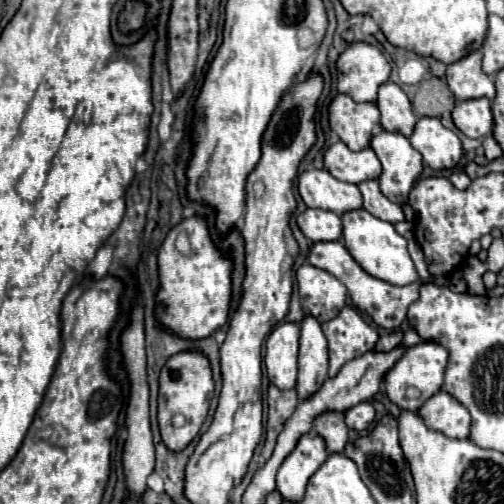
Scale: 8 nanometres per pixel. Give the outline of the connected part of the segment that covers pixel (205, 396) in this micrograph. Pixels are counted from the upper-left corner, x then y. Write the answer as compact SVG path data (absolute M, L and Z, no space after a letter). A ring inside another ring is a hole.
M178 353L172 355L160 373L160 395L158 395L158 425L164 445L178 453L184 451L190 441L198 435L210 407L210 399L214 395L214 381L210 373L210 363L202 353ZM182 413L186 417L184 427L172 427L172 415Z

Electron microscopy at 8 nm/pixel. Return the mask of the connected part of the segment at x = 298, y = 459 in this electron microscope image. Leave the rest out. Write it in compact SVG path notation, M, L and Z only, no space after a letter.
M306 433L298 439L294 451L280 465L276 487L284 499L300 501L308 479L318 471L318 467L328 459L330 451L324 437L316 433Z

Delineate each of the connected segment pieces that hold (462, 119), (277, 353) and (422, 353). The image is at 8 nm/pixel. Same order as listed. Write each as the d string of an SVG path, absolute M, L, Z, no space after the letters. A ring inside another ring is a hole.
M486 97L456 101L452 121L466 137L484 137L492 133L494 123L492 123L490 101Z
M282 323L274 327L266 341L266 369L268 379L278 389L292 389L296 385L300 327L296 323Z
M432 341L420 343L410 347L410 353L406 353L406 357L402 357L402 361L398 361L398 365L394 365L394 369L390 369L390 373L386 373L386 395L392 403L396 403L400 409L410 409L410 411L418 411L432 395L436 395L442 389L444 383L444 373L448 367L448 351ZM410 387L420 391L420 397L406 397L406 391L410 391Z

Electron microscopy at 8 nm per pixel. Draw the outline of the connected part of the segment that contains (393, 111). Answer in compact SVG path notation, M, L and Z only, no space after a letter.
M392 81L384 83L378 87L378 101L380 109L380 125L386 131L396 131L406 137L410 137L414 125L416 125L416 115L412 113L412 105L406 97L406 93Z

